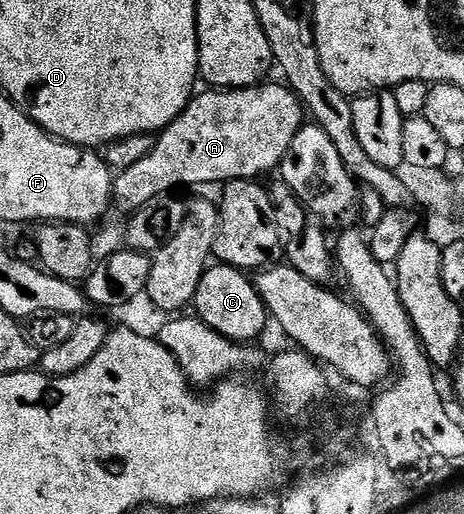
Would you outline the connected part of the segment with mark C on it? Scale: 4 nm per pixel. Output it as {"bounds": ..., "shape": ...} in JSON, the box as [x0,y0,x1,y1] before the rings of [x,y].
{"bounds":[194,263,269,343],"shape":[[[220,263],[206,268],[200,277],[199,287],[194,297],[194,310],[201,321],[219,331],[229,340],[238,343],[249,343],[249,340],[259,336],[266,323],[269,323],[268,309],[262,302],[254,282],[242,270],[231,268]]]}

